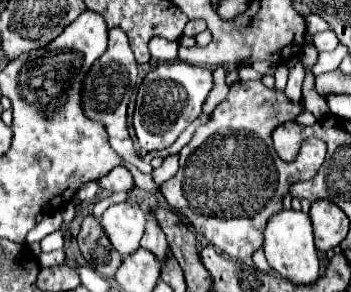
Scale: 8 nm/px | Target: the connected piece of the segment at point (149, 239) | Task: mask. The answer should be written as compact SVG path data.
M149 212L149 216L147 216L147 228L145 228L145 234L141 238L141 248L149 250L161 262L161 266L165 266L169 246L167 246L165 234L161 232L159 224L153 222L153 212Z

